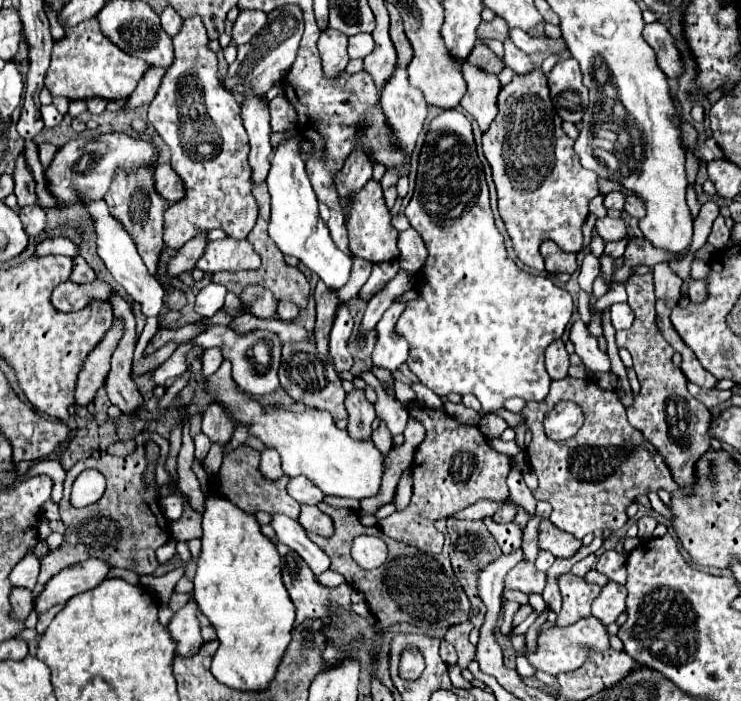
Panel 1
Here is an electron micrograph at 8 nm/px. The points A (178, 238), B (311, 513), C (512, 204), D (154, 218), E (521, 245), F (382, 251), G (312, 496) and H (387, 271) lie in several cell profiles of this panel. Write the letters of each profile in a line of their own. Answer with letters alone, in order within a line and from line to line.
A
B
C E
D
F
G
H

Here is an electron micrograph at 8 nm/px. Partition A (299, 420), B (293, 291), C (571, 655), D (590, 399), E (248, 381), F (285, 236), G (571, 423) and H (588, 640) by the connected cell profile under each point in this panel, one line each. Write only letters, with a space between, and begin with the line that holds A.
A
B
C H
D
E
F
G

